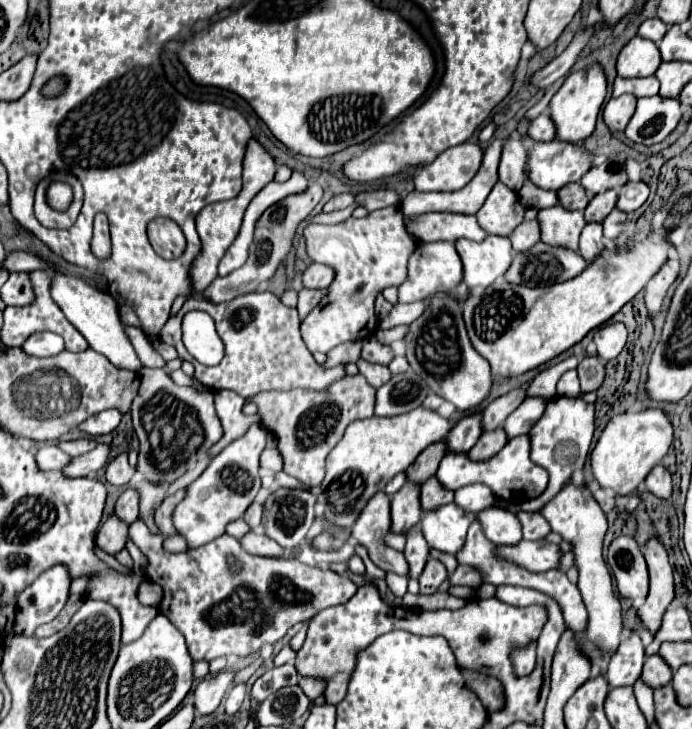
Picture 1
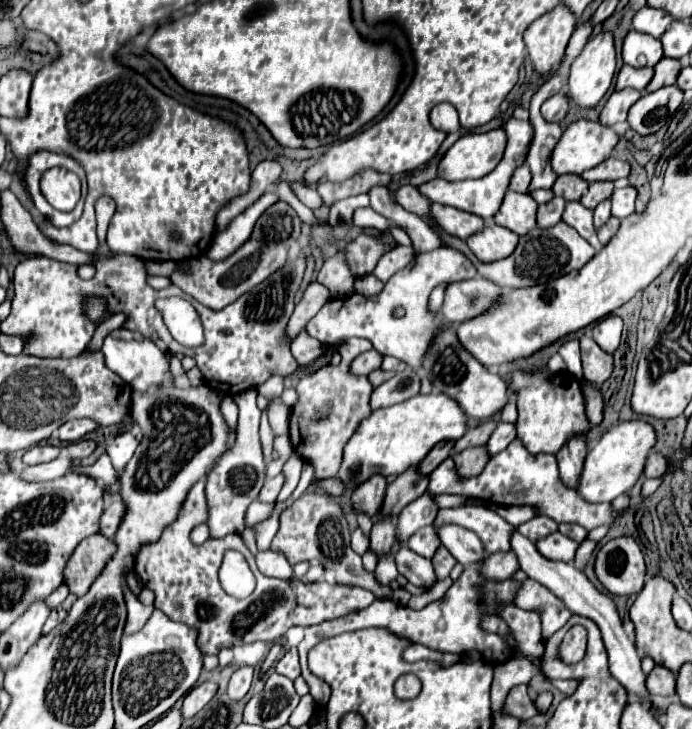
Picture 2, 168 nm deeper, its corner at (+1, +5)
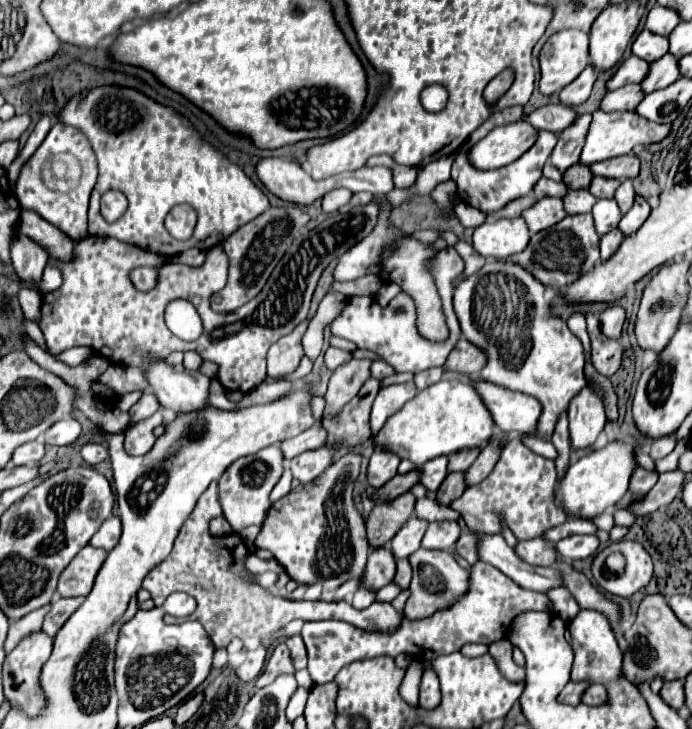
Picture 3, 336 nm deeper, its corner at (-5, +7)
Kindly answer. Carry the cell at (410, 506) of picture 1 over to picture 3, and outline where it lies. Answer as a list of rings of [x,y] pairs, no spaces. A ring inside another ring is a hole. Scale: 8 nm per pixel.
[[[380,547],[368,555],[368,563],[362,575],[362,587],[368,591],[378,591],[388,585],[396,575],[396,561],[386,547]]]

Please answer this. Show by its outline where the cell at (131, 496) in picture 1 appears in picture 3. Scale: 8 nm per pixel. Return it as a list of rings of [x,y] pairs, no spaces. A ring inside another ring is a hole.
[[[110,517],[102,523],[102,527],[96,531],[94,539],[90,541],[92,547],[100,547],[104,551],[112,551],[118,543],[122,535],[122,525],[120,525],[120,519],[118,517]]]

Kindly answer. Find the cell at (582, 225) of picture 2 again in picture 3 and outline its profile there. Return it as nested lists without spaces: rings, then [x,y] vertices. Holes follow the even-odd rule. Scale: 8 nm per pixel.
[[[600,199],[596,203],[596,207],[592,209],[592,217],[596,223],[598,235],[606,235],[608,231],[618,227],[618,223],[622,219],[622,211],[614,199]]]

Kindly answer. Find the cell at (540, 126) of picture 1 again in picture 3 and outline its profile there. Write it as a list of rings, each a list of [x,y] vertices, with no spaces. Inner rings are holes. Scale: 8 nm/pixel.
[[[586,65],[586,69],[568,85],[560,91],[560,101],[568,107],[576,107],[580,103],[584,103],[588,97],[590,97],[590,91],[592,91],[592,85],[596,81],[596,67],[594,65]]]

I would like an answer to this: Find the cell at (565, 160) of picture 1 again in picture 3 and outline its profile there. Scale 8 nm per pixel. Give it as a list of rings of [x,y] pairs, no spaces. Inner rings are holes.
[[[594,111],[594,121],[588,131],[586,145],[580,155],[580,163],[592,165],[596,161],[604,161],[610,157],[626,155],[630,153],[636,145],[650,145],[650,143],[660,143],[664,137],[668,137],[672,125],[660,125],[644,119],[636,111],[614,111],[614,113],[604,113],[604,111]]]

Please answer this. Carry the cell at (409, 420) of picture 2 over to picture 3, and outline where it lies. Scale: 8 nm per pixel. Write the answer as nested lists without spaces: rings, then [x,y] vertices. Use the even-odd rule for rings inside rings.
[[[442,379],[436,385],[420,391],[408,401],[382,431],[374,437],[376,447],[390,449],[400,459],[410,459],[414,465],[426,463],[440,455],[450,455],[462,449],[480,449],[494,437],[494,421],[478,391],[460,379]]]

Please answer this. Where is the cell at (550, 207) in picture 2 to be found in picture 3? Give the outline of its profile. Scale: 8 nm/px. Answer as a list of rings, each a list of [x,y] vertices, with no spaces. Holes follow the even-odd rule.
[[[578,189],[578,191],[570,191],[566,197],[564,197],[564,209],[570,213],[570,215],[576,215],[576,213],[588,213],[592,211],[594,203],[598,199],[586,191],[586,189]]]

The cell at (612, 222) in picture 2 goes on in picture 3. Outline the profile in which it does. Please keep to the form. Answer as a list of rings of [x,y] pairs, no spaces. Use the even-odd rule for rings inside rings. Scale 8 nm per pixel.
[[[616,229],[616,231],[610,231],[608,235],[604,235],[602,237],[602,241],[600,241],[600,251],[602,251],[602,261],[606,261],[606,259],[610,259],[610,255],[614,255],[616,251],[618,251],[618,247],[620,247],[620,243],[622,243],[622,235],[620,235],[620,231]]]

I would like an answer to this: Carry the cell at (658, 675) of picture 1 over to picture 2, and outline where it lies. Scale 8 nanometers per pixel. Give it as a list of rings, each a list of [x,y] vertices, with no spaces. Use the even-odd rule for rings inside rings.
[[[654,665],[650,675],[646,675],[646,689],[650,697],[672,697],[674,687],[676,687],[676,675],[662,665]]]

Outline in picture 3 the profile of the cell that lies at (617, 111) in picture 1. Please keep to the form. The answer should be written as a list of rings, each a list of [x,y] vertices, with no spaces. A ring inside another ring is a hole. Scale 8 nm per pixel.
[[[624,85],[616,91],[608,91],[602,99],[600,109],[606,113],[612,111],[632,111],[638,107],[640,99],[644,99],[644,93],[640,89],[640,85]]]

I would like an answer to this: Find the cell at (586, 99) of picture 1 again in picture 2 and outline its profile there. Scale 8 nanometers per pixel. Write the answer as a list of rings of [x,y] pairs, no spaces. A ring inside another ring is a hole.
[[[596,33],[582,49],[578,59],[570,67],[570,77],[568,77],[568,87],[566,95],[574,107],[594,107],[610,89],[612,77],[616,71],[616,51],[614,51],[614,41],[610,33]]]

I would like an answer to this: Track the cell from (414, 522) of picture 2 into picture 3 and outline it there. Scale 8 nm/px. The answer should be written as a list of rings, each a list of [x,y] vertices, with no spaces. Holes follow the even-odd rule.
[[[410,517],[404,527],[396,533],[396,537],[390,541],[390,549],[394,559],[402,559],[402,557],[410,557],[416,549],[420,549],[420,541],[426,533],[428,521],[422,521],[418,517]]]

